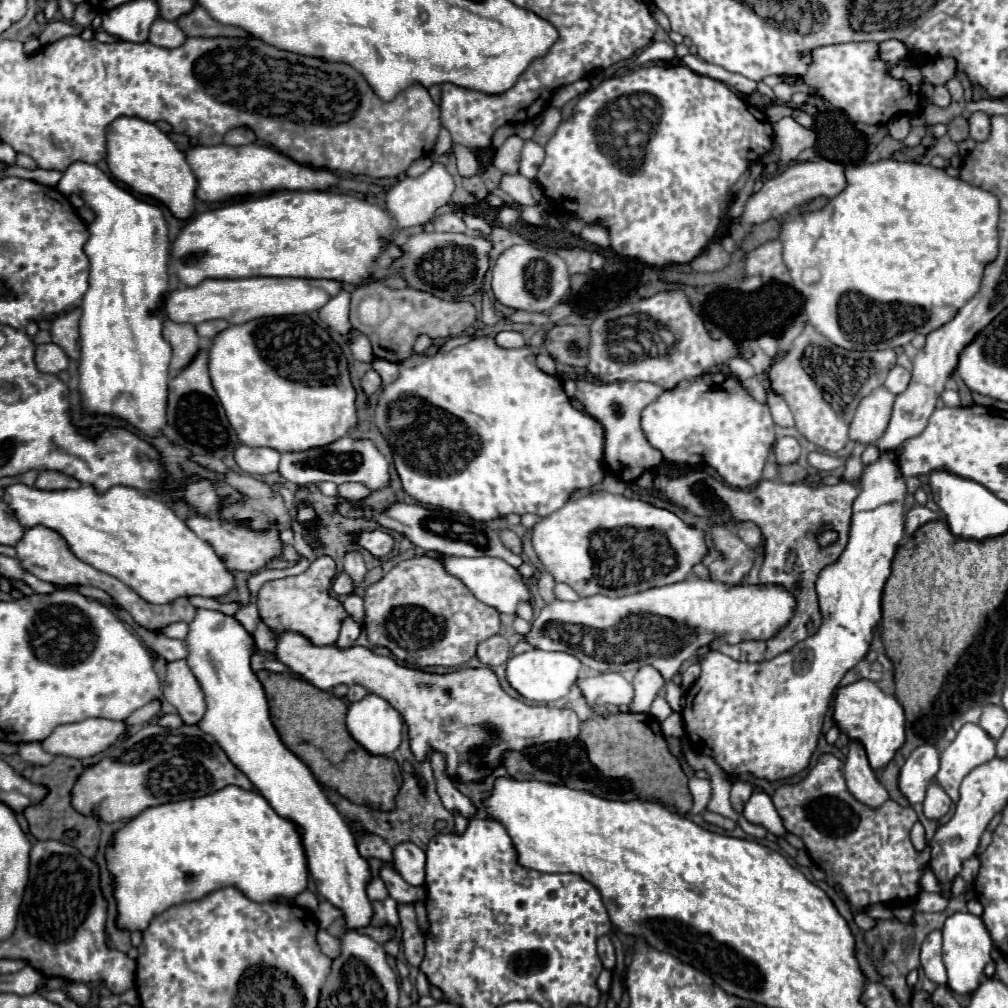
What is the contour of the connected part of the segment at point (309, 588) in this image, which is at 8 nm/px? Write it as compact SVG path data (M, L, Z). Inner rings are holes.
M320 556L300 576L288 576L288 578L266 582L258 592L258 610L260 610L262 622L274 634L292 630L296 634L304 634L304 638L308 638L310 642L316 642L316 646L334 644L338 638L340 626L348 616L344 606L330 596L330 584L334 574L336 574L334 560L330 556Z

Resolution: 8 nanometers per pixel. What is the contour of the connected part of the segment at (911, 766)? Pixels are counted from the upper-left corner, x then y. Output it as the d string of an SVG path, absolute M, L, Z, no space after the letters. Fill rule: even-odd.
M924 744L918 746L900 768L898 788L910 804L918 804L924 800L926 786L938 772L938 760L938 750L930 744Z

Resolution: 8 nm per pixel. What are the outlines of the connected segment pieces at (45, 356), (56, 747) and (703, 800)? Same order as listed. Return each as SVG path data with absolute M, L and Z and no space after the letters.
M40 344L36 346L36 366L40 372L58 374L68 368L68 356L56 344Z
M86 718L74 724L60 724L54 732L42 740L42 748L54 756L70 756L70 758L88 758L118 740L118 736L126 730L124 722L106 720L106 718Z
M690 778L690 792L694 796L694 806L690 814L700 814L706 810L710 798L712 798L712 786L708 780L702 778Z

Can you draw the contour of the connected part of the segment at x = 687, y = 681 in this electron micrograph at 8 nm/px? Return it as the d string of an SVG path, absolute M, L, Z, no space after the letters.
M696 662L696 664L692 664L692 666L682 674L682 684L680 684L680 686L682 686L684 690L688 690L698 676L700 676L700 666L698 666L698 662Z

